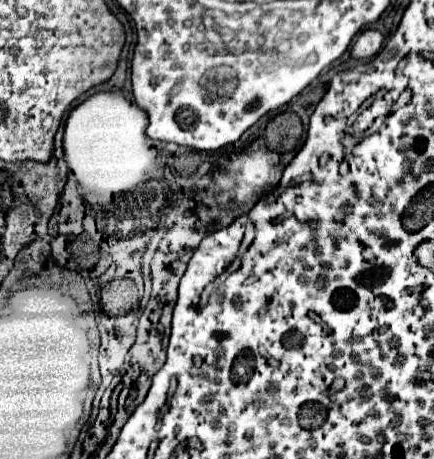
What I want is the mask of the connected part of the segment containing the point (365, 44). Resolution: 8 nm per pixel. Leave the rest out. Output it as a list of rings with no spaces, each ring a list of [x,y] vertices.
[[[369,27],[357,35],[351,47],[351,55],[357,59],[371,59],[379,53],[381,45],[383,45],[383,35],[375,27]]]

